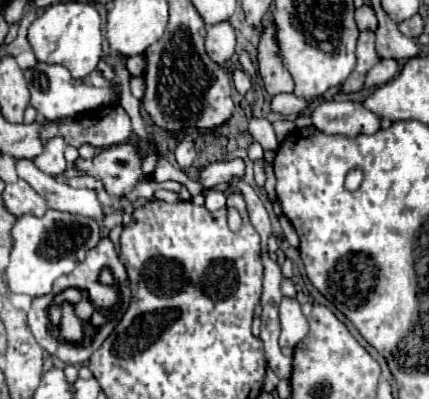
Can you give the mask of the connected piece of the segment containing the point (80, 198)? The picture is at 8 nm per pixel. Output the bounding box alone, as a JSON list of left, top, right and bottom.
[16,160,104,220]

